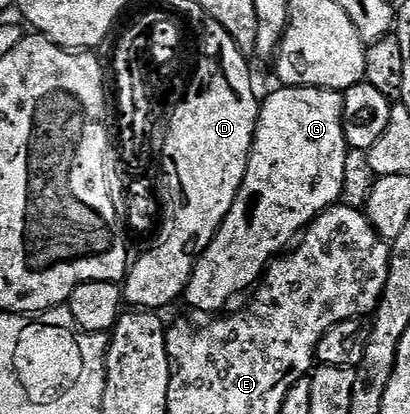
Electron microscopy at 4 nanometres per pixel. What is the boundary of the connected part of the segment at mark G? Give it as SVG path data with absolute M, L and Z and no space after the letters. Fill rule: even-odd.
M282 86L277 89L261 99L258 126L254 129L254 143L240 192L212 244L208 244L206 251L196 259L190 283L186 286L184 302L194 310L210 314L206 316L225 311L225 306L237 294L257 287L275 257L281 255L329 206L339 205L341 198L338 197L346 186L348 147L342 123L343 95L337 90L322 90L319 86Z

